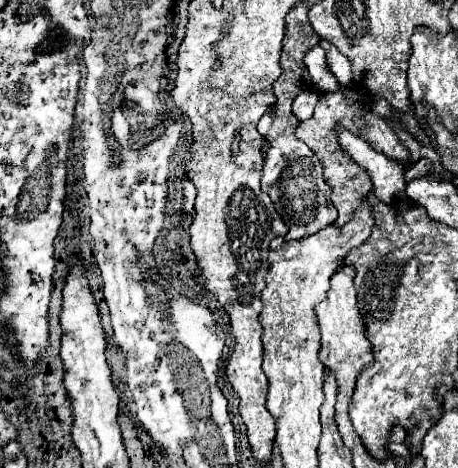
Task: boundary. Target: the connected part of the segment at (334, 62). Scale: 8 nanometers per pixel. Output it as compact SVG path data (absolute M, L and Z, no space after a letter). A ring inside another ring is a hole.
M320 39L318 43L322 49L326 49L328 53L328 65L332 69L332 73L336 75L338 83L342 85L350 85L352 83L352 67L350 67L350 61L346 61L346 57L338 51L338 47L334 47L330 41L326 39Z

